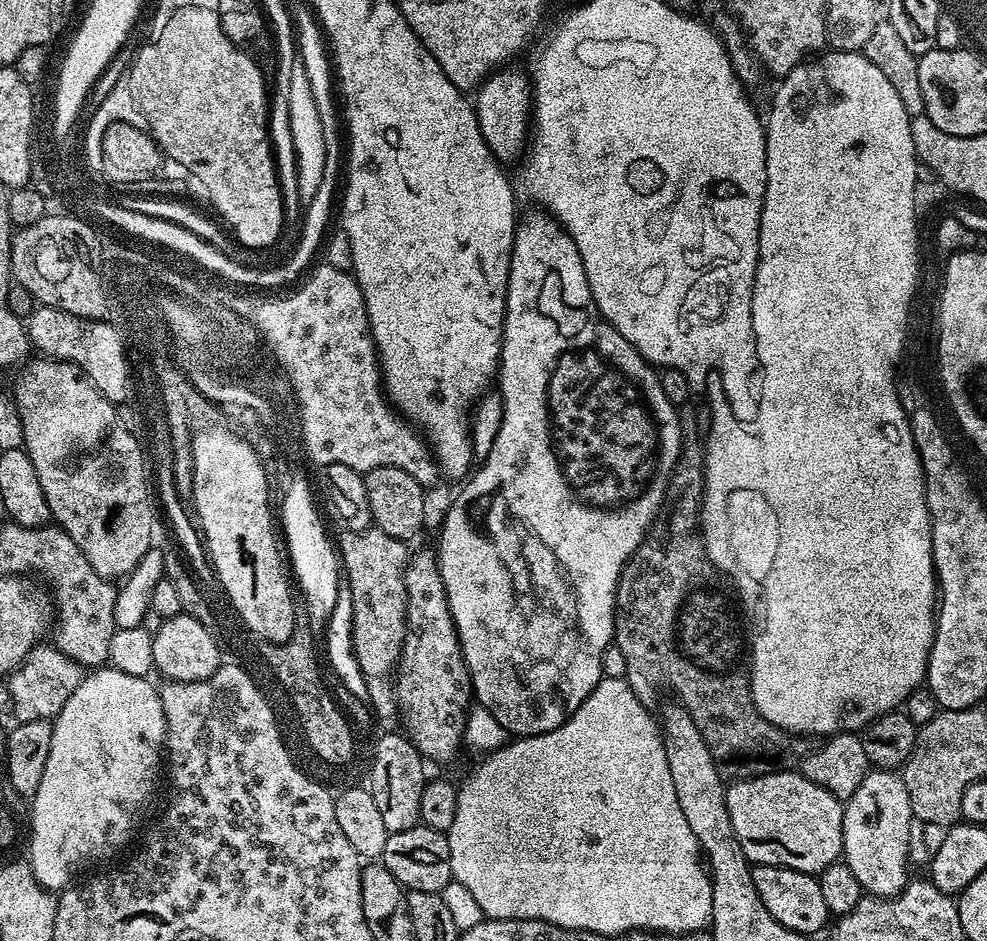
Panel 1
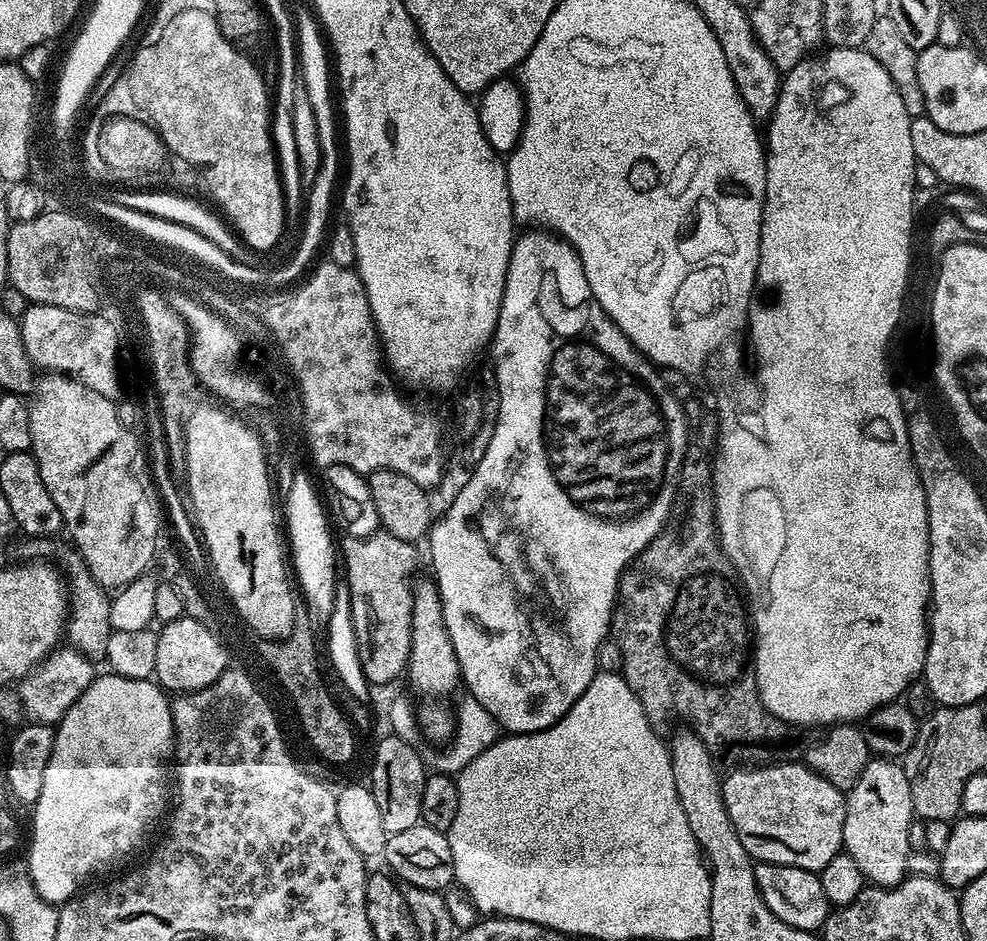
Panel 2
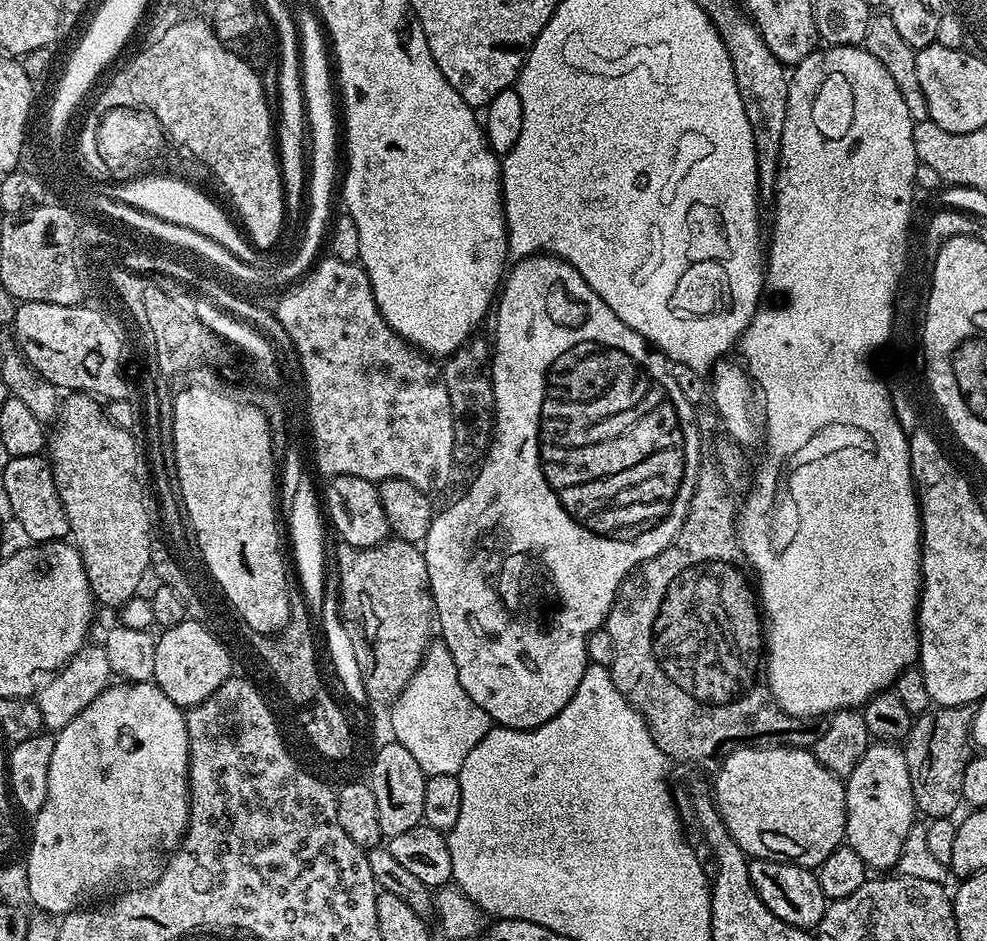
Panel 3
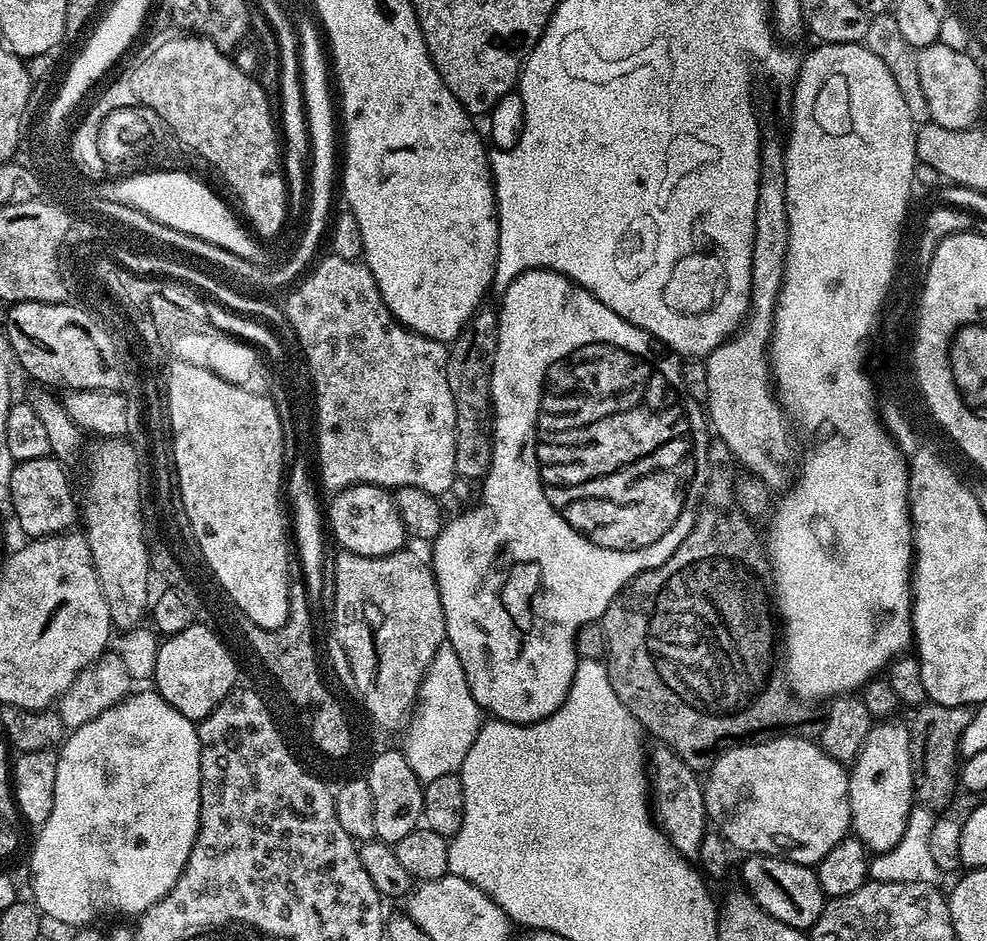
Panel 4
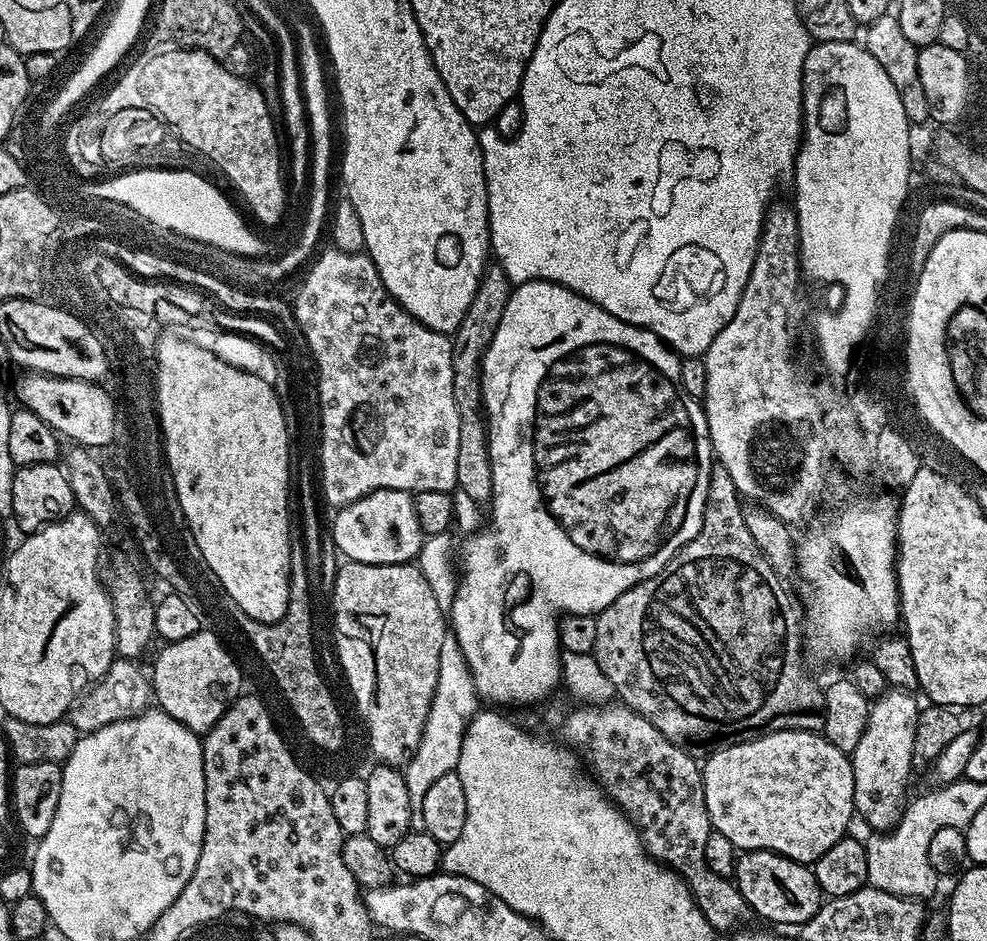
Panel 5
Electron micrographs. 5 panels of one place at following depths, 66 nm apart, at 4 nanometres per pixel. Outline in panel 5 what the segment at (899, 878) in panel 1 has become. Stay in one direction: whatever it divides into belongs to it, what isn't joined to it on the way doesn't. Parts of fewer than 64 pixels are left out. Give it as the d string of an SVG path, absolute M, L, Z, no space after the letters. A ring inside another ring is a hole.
M888 690L883 696L875 697L868 709L866 730L856 749L850 754L854 770L855 815L860 816L872 830L891 830L900 820L905 803L904 787L912 772L914 761L914 730L920 716L921 705L911 691Z

